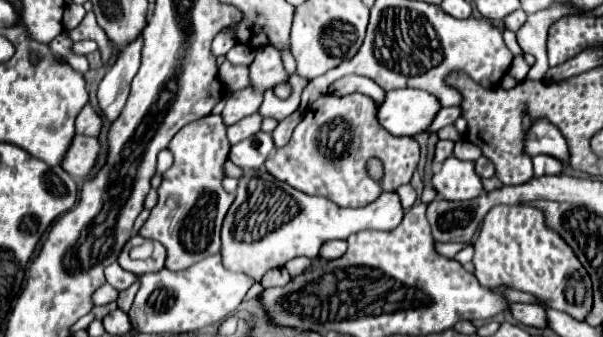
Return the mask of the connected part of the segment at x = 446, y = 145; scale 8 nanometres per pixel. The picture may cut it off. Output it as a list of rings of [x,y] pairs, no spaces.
[[[439,140],[437,150],[435,150],[435,162],[439,164],[445,158],[449,158],[453,154],[453,146],[455,146],[455,142],[451,142],[451,140]]]

